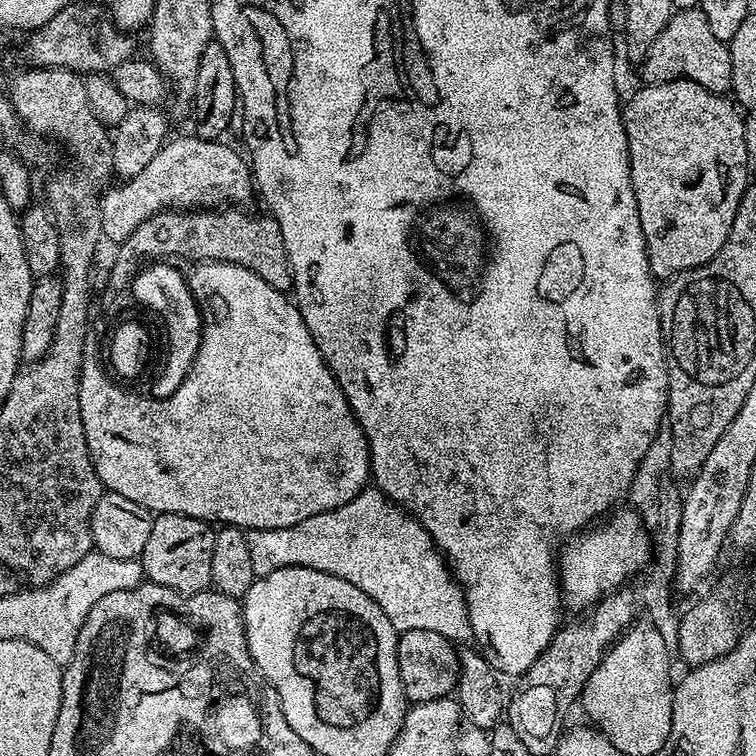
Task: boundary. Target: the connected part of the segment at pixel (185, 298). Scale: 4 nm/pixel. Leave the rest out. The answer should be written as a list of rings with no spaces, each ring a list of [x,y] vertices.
[[[152,262],[144,268],[132,280],[132,296],[144,308],[160,315],[164,328],[168,331],[168,357],[164,360],[164,369],[153,386],[151,395],[158,400],[170,398],[178,386],[186,378],[190,366],[200,349],[200,307],[196,305],[196,299],[188,288],[185,273],[179,272],[172,262]]]

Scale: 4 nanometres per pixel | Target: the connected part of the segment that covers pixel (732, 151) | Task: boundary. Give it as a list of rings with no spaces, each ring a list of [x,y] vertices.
[[[689,80],[644,84],[629,100],[627,97],[622,111],[624,114],[624,129],[628,139],[628,153],[630,154],[630,178],[634,186],[634,198],[638,202],[638,218],[642,222],[642,234],[646,238],[646,254],[650,262],[650,270],[657,281],[667,282],[680,272],[710,262],[710,258],[714,258],[714,254],[718,254],[718,250],[722,250],[722,246],[730,234],[730,226],[738,214],[738,206],[742,202],[745,192],[749,191],[750,188],[750,184],[748,184],[750,157],[746,150],[745,117],[742,115],[741,109],[727,95],[711,92],[702,87],[701,84],[695,84]]]

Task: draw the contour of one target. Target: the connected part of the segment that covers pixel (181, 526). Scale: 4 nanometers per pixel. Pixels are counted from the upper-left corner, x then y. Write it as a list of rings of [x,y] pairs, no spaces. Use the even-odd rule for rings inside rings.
[[[159,513],[153,519],[150,538],[146,538],[146,546],[138,557],[145,577],[158,586],[181,592],[183,596],[209,591],[212,582],[210,557],[214,555],[215,537],[216,532],[209,521],[182,514]]]

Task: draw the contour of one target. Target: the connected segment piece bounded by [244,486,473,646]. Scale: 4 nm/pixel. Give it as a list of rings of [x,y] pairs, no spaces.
[[[365,486],[357,496],[350,498],[350,502],[334,510],[314,514],[314,518],[306,518],[306,522],[298,522],[294,526],[278,530],[249,528],[244,537],[250,548],[250,563],[254,565],[256,577],[274,574],[274,570],[294,566],[334,574],[338,578],[346,578],[350,586],[358,586],[362,594],[378,602],[378,610],[386,614],[390,626],[394,626],[398,634],[406,630],[437,630],[445,620],[446,623],[452,624],[450,636],[457,645],[468,646],[473,643],[464,590],[453,576],[452,569],[448,567],[440,549],[430,538],[428,531],[413,516],[408,515],[403,508],[396,507],[375,486]]]

